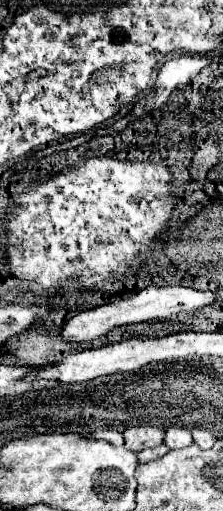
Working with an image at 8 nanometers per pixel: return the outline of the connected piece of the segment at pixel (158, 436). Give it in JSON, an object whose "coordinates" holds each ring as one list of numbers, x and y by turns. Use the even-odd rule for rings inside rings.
{"coordinates":[[127,427,123,431,123,437,125,437,125,447,133,453,139,453,143,449,153,449,153,447,159,447,163,443,163,437,165,437,165,431,159,429,159,427]]}

